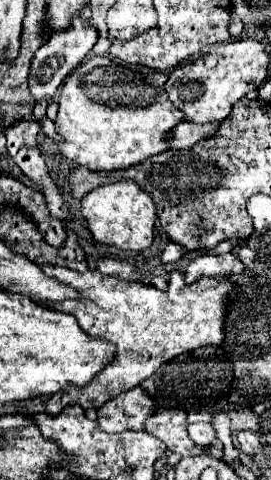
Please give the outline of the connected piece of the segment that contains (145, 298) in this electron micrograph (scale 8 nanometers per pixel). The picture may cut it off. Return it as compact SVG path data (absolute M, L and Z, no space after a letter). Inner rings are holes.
M42 265L42 271L66 285L72 285L82 297L60 303L50 303L50 309L66 311L78 319L78 325L92 337L116 343L116 359L86 387L68 387L66 391L44 395L28 403L40 405L44 413L58 415L66 405L80 405L84 411L102 407L110 397L116 397L150 377L162 363L206 345L220 345L224 341L224 323L230 307L228 295L234 289L232 281L204 279L196 285L184 283L184 273L172 271L166 289L146 285L144 281L120 279L102 275L100 271L70 271L54 265Z

